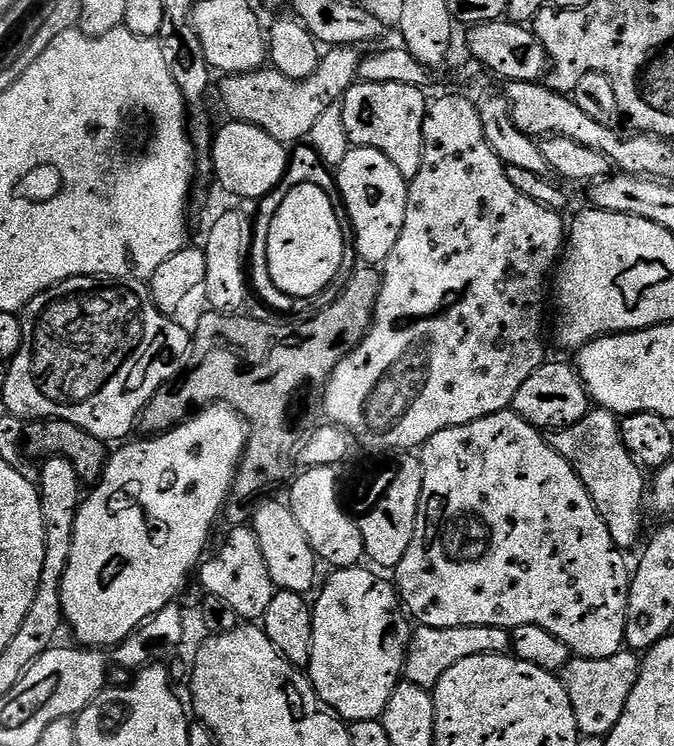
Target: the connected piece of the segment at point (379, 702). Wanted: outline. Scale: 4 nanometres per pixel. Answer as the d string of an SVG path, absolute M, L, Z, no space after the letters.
M357 566L354 568L338 568L331 573L332 577L323 584L319 589L320 597L317 598L316 604L311 605L312 609L312 653L310 654L310 662L306 665L306 675L311 680L314 690L318 694L318 698L324 703L325 708L336 713L341 720L345 722L355 722L358 720L380 720L384 715L386 706L390 702L390 694L394 694L394 690L402 683L404 676L404 663L408 657L408 647L414 635L413 625L410 623L409 617L402 611L402 601L398 595L397 589L394 587L391 579L383 580L379 571L373 570L371 567Z

